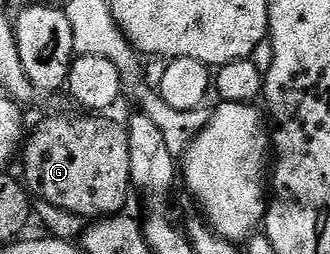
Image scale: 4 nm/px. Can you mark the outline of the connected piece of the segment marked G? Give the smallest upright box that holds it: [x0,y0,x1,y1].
[21,114,133,218]

